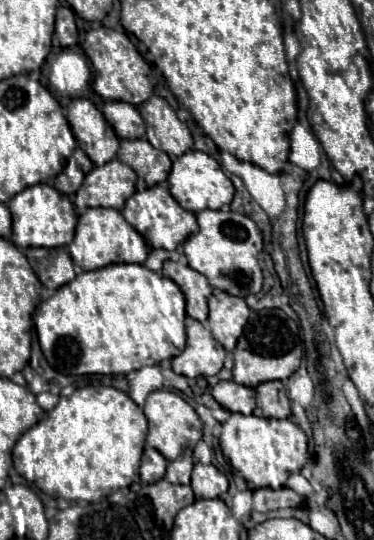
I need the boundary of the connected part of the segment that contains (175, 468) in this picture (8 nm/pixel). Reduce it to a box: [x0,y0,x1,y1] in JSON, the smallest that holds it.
[166,454,194,484]

